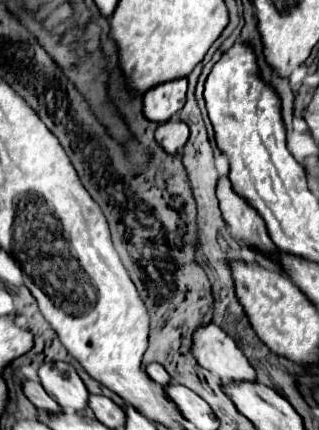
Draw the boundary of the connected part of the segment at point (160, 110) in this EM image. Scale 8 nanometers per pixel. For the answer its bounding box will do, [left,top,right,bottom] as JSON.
[144,79,186,123]

